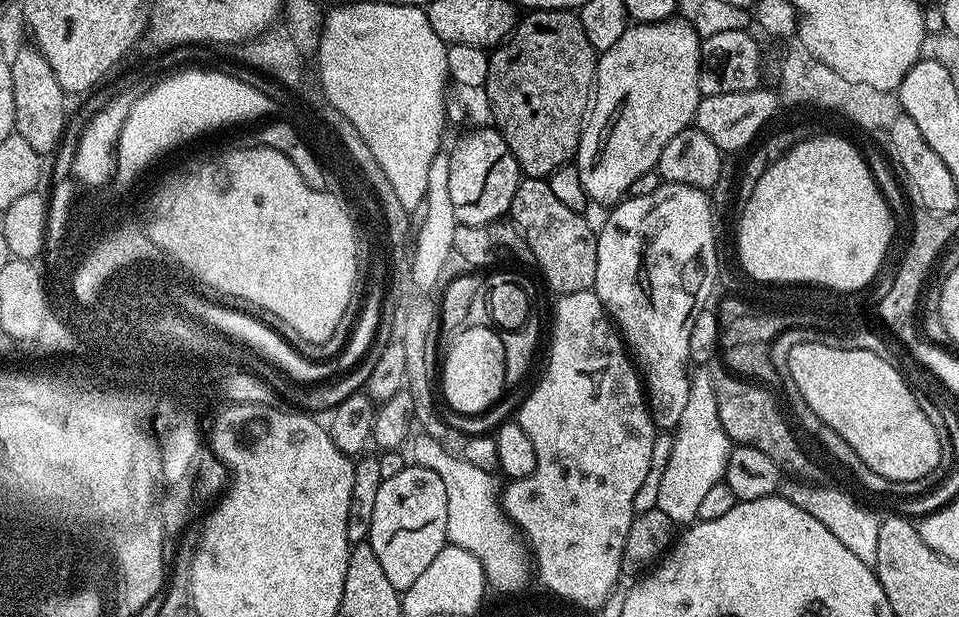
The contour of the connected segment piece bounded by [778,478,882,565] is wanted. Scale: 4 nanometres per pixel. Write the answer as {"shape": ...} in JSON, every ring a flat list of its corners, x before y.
{"shape":[[784,478,781,479,778,494,794,502,798,510,806,510,806,514,814,514,814,518,818,518,818,522,822,522,822,526,826,526,830,534,834,534,834,538,838,538,838,542,846,546,846,550,858,554,862,562,875,565,881,513,871,512,866,505,859,504,854,497,847,496,846,493,839,492,836,488,823,488,822,485,823,483,820,482,801,482,796,478]]}

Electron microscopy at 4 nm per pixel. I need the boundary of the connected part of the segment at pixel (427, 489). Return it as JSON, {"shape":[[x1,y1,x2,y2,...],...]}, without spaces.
{"shape":[[409,463,402,470,398,470,394,478,381,480,366,543,374,550,390,586,394,586,401,594,414,586,414,581,430,567,430,562,434,562,434,558,438,558,440,551,449,543,446,530,446,486,442,486,440,475,420,464]]}

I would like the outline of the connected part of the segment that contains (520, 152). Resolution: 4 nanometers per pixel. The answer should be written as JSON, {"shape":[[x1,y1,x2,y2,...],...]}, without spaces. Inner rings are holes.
{"shape":[[563,8,532,10,517,23,507,40,491,49,488,61,490,74,484,83,491,119,508,149,514,154,525,177,546,178,551,172,569,163,578,150,580,135,590,111,596,82,598,53,590,46,575,11]]}

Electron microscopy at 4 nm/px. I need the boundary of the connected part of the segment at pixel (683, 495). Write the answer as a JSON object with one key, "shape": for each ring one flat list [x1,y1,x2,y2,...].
{"shape":[[697,367,691,373,686,410,682,410,682,418,676,424,674,435,676,437,672,440,664,473,660,476,660,489,656,492,654,504,662,510,662,514,671,518,673,525,688,526,697,519,702,498,709,493,712,486,723,481,730,451,728,435,722,430,722,422,718,418,714,382,707,367]]}

